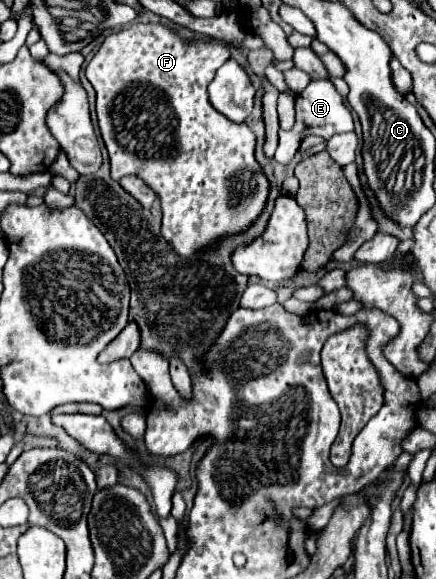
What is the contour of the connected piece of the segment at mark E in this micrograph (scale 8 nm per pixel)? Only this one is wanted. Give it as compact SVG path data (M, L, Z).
M315 79L311 81L295 99L295 111L297 114L297 121L293 125L293 129L289 131L278 132L278 146L275 151L275 161L281 163L281 165L289 165L291 159L293 159L295 153L299 151L299 145L301 141L311 135L313 131L317 131L319 135L321 133L327 133L327 135L321 135L323 139L329 139L331 135L338 133L347 133L347 131L353 131L353 115L351 111L345 107L343 103L343 97L335 91L335 87L331 85L331 81L321 81L321 79Z

